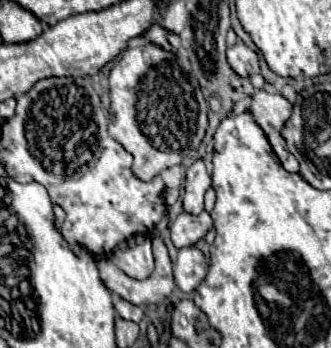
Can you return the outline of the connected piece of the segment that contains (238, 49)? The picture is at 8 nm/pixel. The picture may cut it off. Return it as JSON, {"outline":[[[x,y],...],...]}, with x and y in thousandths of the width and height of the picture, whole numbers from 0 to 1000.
{"outline":[[[719,118],[707,135],[689,141],[689,181],[725,221],[761,221],[785,210],[773,152],[749,141],[731,118]]]}

